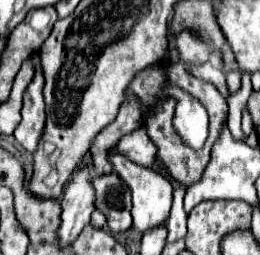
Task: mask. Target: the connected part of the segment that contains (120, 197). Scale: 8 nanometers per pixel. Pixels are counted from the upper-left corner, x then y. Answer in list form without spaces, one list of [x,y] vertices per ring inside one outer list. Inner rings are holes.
[[[116,174],[96,176],[96,208],[108,218],[108,230],[118,234],[132,228],[130,190],[116,178]]]

